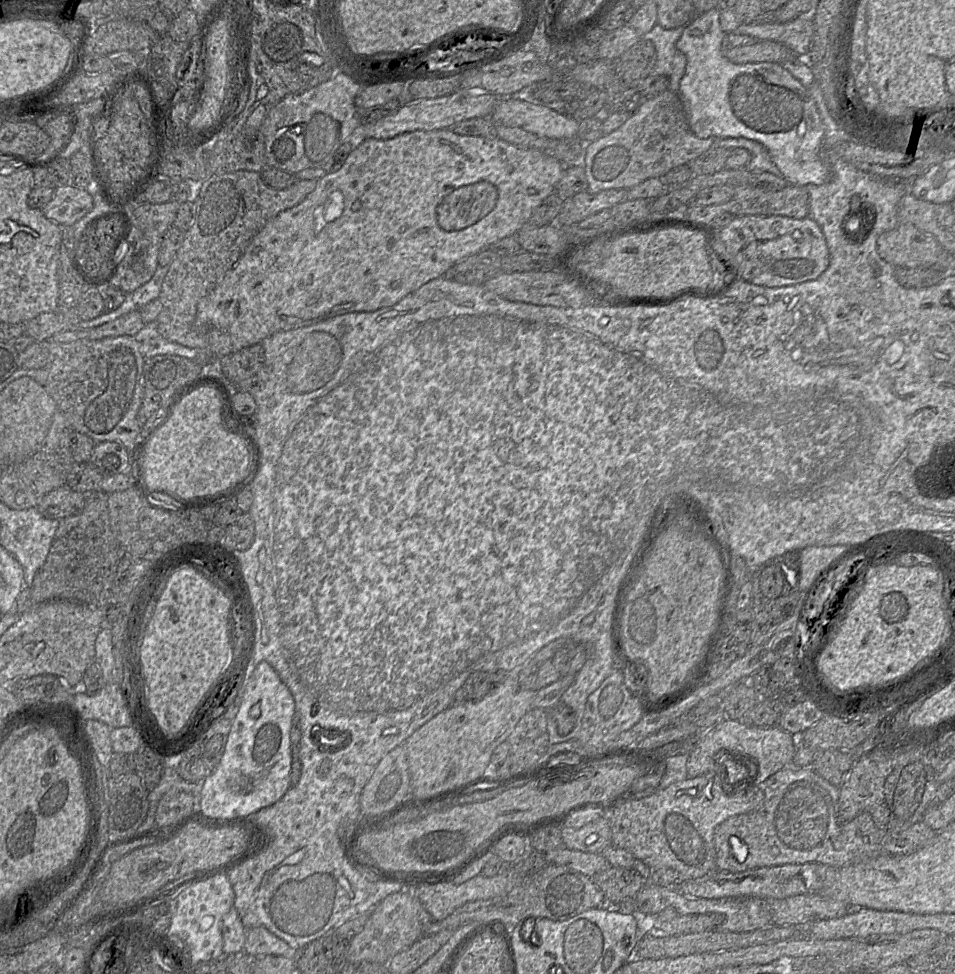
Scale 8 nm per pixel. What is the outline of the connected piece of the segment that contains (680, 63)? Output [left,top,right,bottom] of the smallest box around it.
[641,23,687,92]

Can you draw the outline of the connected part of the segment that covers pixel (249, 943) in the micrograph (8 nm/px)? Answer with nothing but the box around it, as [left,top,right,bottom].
[243,926,292,955]

